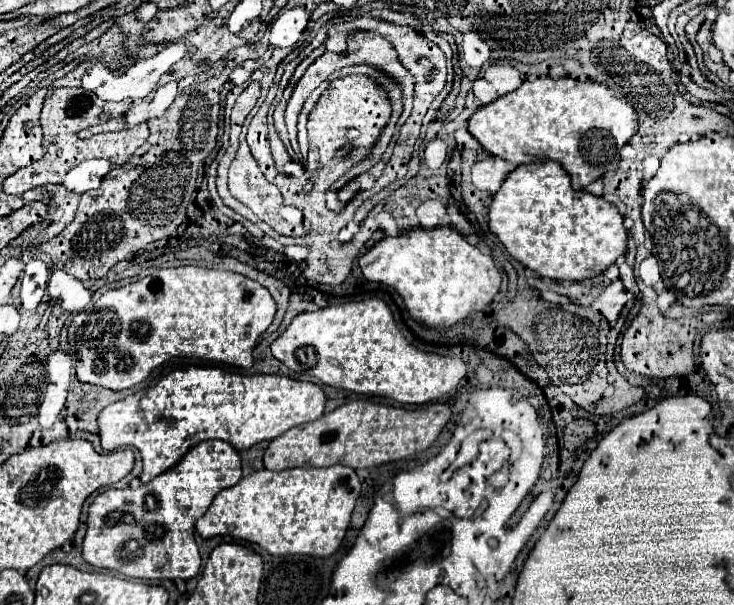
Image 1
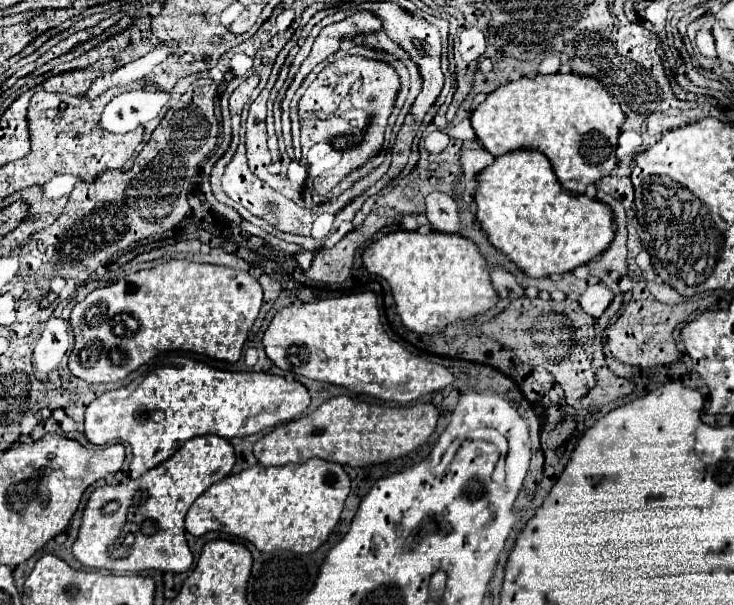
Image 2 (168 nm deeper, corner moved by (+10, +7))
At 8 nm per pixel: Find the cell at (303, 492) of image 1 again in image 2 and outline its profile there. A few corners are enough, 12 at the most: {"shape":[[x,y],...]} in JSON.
{"shape":[[339,463],[255,465],[197,497],[185,529],[313,553],[351,481]]}

